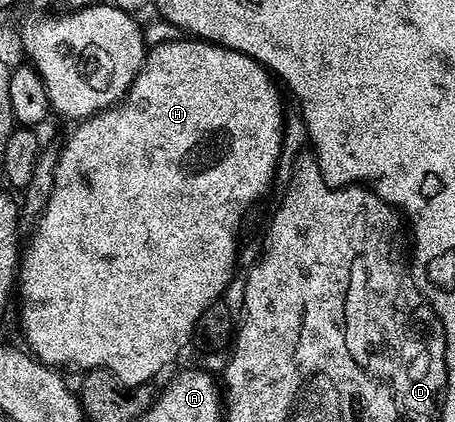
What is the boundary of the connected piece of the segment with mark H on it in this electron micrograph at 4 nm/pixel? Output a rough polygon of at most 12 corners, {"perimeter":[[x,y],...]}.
{"perimeter":[[195,36],[60,146],[37,362],[144,388],[233,285],[284,106]]}

